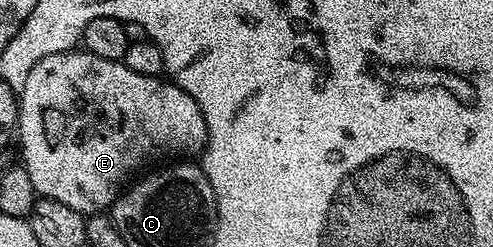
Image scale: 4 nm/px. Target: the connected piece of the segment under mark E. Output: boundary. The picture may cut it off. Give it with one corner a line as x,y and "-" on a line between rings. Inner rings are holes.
71,50
52,54
48,58
40,58
40,62
36,62
32,66
32,70
28,74
28,82
24,82
18,97
16,140
22,143
21,163
28,170
28,178
32,178
32,186
38,191
39,197
54,199
56,202
63,203
64,206
83,214
102,214
113,205
116,197
123,191
124,185
135,175
133,172
137,168
144,167
149,160
158,160
161,156
174,156
170,158
197,157
206,146
206,123
204,116
200,114
198,103
184,89
169,79
136,74
136,70
128,70
128,66
121,60
96,58
96,54
85,50

